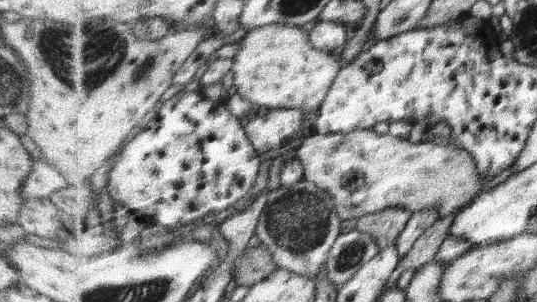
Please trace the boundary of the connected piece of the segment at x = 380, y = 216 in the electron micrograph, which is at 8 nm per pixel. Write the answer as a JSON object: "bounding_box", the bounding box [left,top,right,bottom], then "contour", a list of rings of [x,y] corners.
{"bounding_box":[358,207,413,249],"contour":[[[389,207],[359,218],[358,229],[370,233],[380,249],[385,249],[398,241],[413,216],[413,211],[405,207]]]}

